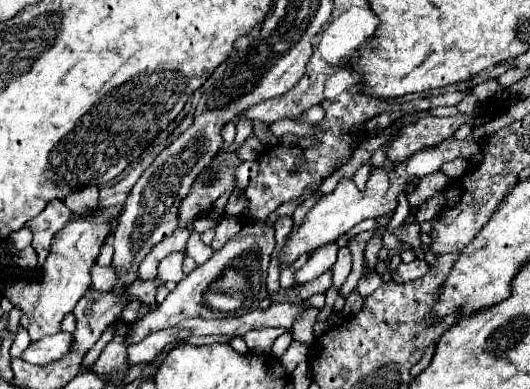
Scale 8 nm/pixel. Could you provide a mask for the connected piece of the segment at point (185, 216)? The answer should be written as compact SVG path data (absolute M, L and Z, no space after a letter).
M221 149L213 157L211 165L191 185L191 193L179 203L179 229L189 229L199 213L209 211L221 195L235 191L235 169L241 163L235 151L229 149Z

